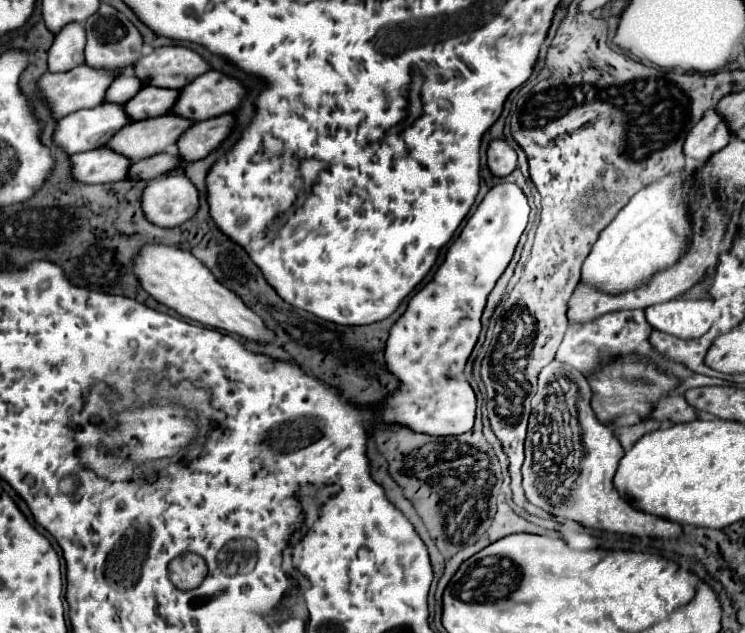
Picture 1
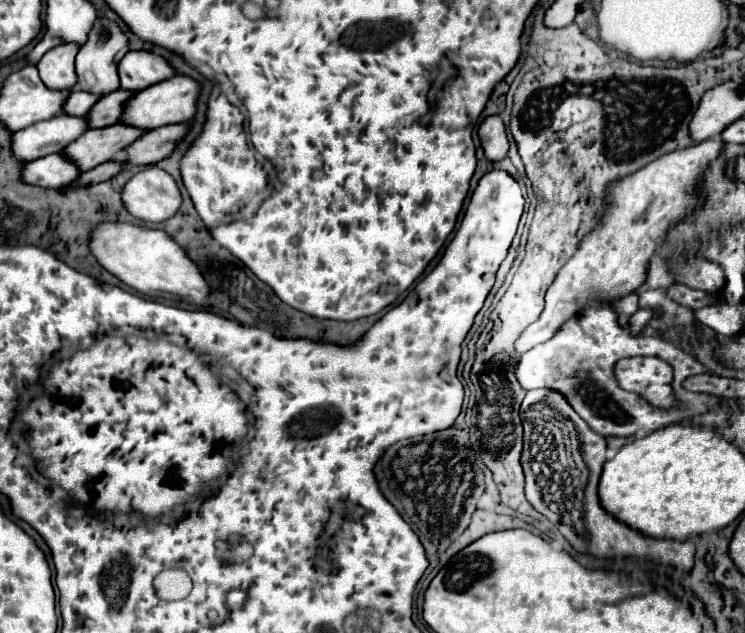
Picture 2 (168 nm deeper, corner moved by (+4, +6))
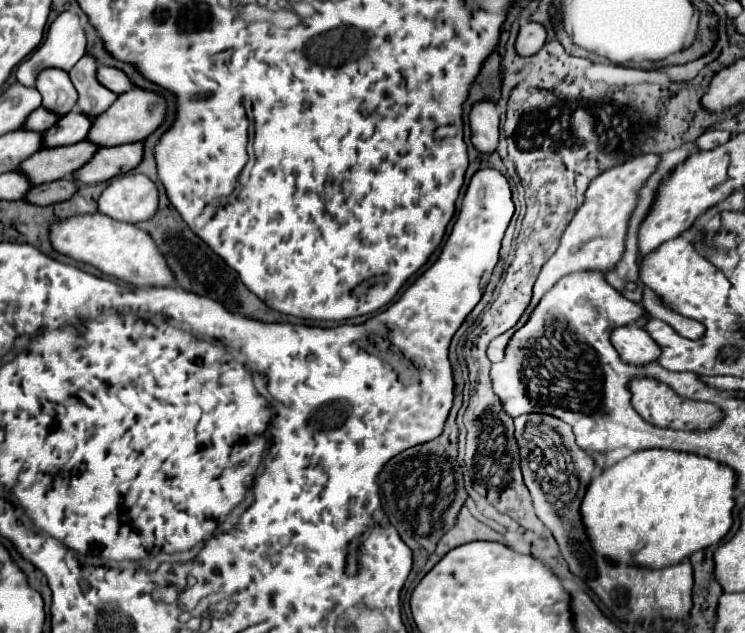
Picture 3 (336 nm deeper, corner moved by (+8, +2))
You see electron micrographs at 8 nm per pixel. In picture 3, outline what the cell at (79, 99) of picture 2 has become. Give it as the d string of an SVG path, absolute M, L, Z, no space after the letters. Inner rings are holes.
M41 106L35 112L31 112L31 116L25 122L25 128L37 130L37 132L45 132L51 126L55 126L57 120L59 120L59 114L55 114L55 112L51 112L51 110L47 110L47 108Z

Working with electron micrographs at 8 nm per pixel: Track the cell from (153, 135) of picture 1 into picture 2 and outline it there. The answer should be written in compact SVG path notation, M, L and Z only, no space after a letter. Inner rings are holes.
M113 124L99 130L87 130L83 136L67 144L61 152L69 162L73 162L81 172L85 172L103 162L123 160L123 148L141 134L143 130Z

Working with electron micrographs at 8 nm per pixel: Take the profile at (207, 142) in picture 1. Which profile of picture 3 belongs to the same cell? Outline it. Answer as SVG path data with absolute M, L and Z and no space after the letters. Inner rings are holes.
M131 142L113 148L99 148L99 152L75 172L75 180L83 184L105 182L119 174L127 174L143 160L143 144Z

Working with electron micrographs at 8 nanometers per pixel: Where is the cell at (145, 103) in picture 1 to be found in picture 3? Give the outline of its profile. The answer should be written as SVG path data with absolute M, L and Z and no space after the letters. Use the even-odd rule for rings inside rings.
M73 108L69 114L59 118L53 128L49 128L43 134L43 146L45 148L55 148L55 146L77 144L77 142L87 138L87 134L91 130L91 124L93 124L93 120L89 116L83 116L83 112Z

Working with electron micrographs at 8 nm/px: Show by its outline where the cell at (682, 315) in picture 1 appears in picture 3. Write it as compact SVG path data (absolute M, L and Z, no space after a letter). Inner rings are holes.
M635 324L619 326L611 332L611 344L619 356L633 365L643 365L655 361L661 350L644 328Z

